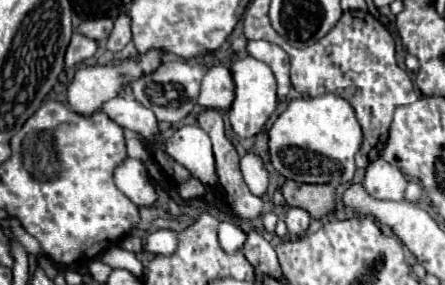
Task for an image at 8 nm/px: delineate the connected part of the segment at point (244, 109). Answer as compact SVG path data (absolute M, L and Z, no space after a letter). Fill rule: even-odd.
M246 56L232 64L232 78L234 78L234 86L236 86L236 98L228 110L228 120L232 124L232 130L240 138L256 136L264 128L264 124L270 120L270 116L274 114L276 104L278 104L274 74L272 74L270 66L266 66L264 62L252 58L252 56Z

